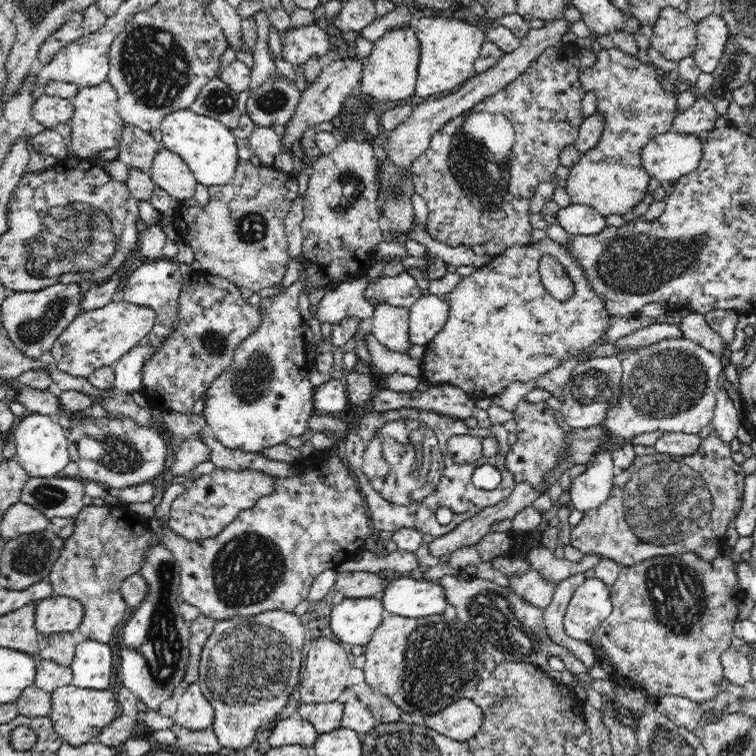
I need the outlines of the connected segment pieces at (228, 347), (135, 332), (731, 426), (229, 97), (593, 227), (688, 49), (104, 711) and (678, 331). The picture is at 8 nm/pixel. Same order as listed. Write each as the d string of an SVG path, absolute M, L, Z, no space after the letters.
M202 268L183 274L179 320L174 332L156 356L144 364L141 391L150 408L160 412L192 413L194 402L232 366L240 342L252 336L264 320L263 310L245 301L232 281Z
M116 298L104 308L83 312L72 320L53 342L49 350L52 360L65 373L87 377L97 368L113 365L124 353L134 348L150 332L154 318L150 309Z
M723 389L716 392L716 406L711 426L714 433L724 442L732 442L737 438L736 431L744 424L736 413L736 408L730 397Z
M212 80L202 88L190 110L220 121L229 129L236 128L241 118L238 109L239 94L234 93L222 80Z
M572 204L557 215L559 224L573 235L600 234L608 227L606 217L587 204Z
M664 8L654 27L651 45L670 62L689 58L697 46L697 23L677 8Z
M74 684L56 688L51 693L52 710L49 717L54 723L56 733L71 745L81 745L90 742L94 736L102 732L120 712L120 703L112 687L104 690L82 688Z
M680 322L654 323L615 343L618 348L630 346L639 349L648 347L651 344L656 344L656 342L660 342L660 340L676 340L676 338L683 337L684 330L680 327Z

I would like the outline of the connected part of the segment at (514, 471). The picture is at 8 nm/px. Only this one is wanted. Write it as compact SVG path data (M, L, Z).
M522 399L513 414L517 424L517 440L505 456L506 470L513 476L516 485L526 482L538 494L548 494L548 490L557 480L546 483L546 476L549 474L549 478L552 478L554 470L562 464L568 448L566 436L569 432L556 421L555 411L546 401L532 403Z

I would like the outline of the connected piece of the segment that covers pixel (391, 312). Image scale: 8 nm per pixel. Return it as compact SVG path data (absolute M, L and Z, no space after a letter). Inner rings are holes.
M386 301L379 302L373 312L373 335L377 341L380 341L386 348L406 353L410 348L408 345L408 332L409 332L409 308L397 307Z

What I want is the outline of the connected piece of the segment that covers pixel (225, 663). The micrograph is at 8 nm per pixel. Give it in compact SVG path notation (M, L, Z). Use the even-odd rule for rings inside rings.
M264 611L253 615L236 615L231 619L215 619L212 632L200 650L199 686L215 709L212 728L223 748L239 751L248 748L260 734L272 730L272 720L288 708L292 692L300 684L300 668L304 668L304 624L292 611Z

